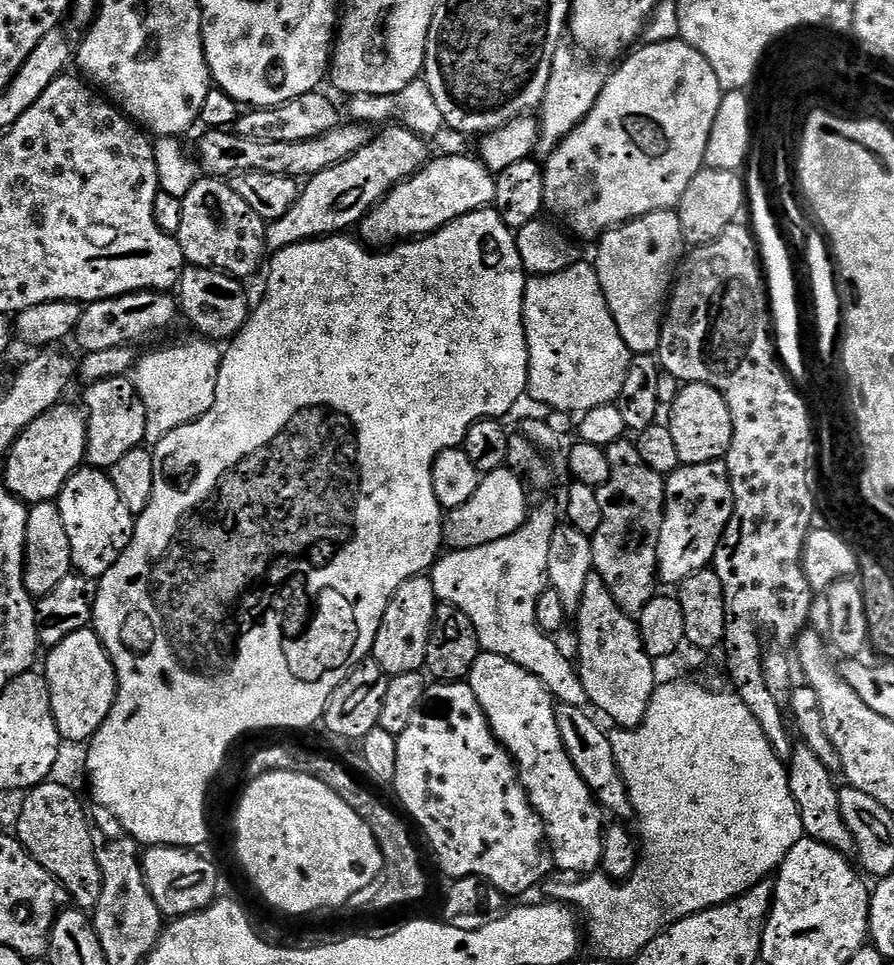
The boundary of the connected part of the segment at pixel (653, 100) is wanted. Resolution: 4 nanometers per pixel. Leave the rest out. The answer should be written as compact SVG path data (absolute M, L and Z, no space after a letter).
M677 38L657 44L645 43L643 47L637 47L635 51L625 55L619 61L620 69L613 76L611 73L605 79L604 88L598 94L598 102L594 102L590 114L586 114L586 118L581 124L578 124L569 136L552 151L544 164L545 209L549 213L557 212L565 220L563 223L566 225L567 231L581 241L583 241L582 239L592 240L592 242L599 241L605 232L617 228L619 224L624 224L628 220L637 220L640 216L651 212L667 212L675 209L679 205L682 194L686 194L686 186L690 186L690 182L694 182L694 174L698 174L701 168L705 167L704 155L706 154L707 140L710 138L711 127L714 125L715 115L718 114L722 97L718 74L714 74L710 62L706 62L704 55L698 50L694 50L694 46L690 46L685 40Z

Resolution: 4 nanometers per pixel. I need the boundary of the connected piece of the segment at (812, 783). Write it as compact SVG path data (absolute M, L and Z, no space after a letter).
M803 742L797 743L793 747L786 767L790 782L790 794L794 798L794 802L798 802L805 837L822 842L836 852L855 853L856 843L850 834L850 826L846 826L846 822L842 818L840 788L832 781L835 780L834 774L830 770L826 770L826 766L822 766L822 760Z

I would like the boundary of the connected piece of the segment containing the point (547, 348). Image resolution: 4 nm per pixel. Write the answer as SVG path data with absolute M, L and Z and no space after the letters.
M577 262L571 264L566 270L562 270L558 274L550 274L549 276L532 276L524 285L524 333L528 339L528 391L529 397L533 396L540 404L545 404L545 409L555 410L557 412L571 412L573 414L583 414L594 410L594 406L602 406L603 404L611 404L619 401L620 391L622 390L622 382L626 382L626 370L630 366L634 353L628 349L626 342L622 342L622 334L618 334L618 326L614 326L614 314L610 314L610 306L606 306L606 298L602 294L602 286L598 282L598 274L596 273L595 267L591 263L583 264L583 262Z

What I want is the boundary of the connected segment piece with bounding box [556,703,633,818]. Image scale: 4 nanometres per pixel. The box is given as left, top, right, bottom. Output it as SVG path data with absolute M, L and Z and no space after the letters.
M557 703L556 721L558 722L558 734L562 734L562 746L566 746L566 754L570 754L570 762L574 762L574 770L578 770L582 782L586 782L586 786L591 790L592 796L601 809L609 813L612 811L616 815L613 817L616 818L631 817L633 810L630 794L620 773L618 762L614 758L612 737L596 725L595 715L587 716L586 713L584 708Z

